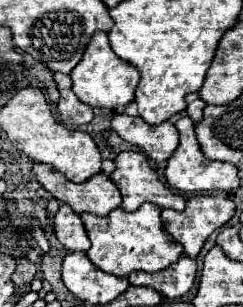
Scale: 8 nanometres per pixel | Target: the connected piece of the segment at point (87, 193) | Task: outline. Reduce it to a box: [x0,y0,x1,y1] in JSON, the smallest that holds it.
[34,164,122,216]

